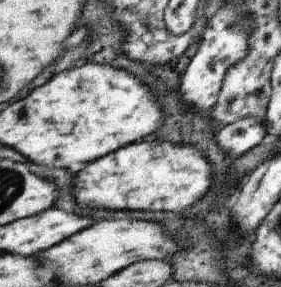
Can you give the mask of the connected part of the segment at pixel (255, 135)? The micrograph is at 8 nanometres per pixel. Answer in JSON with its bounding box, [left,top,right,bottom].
[213,117,265,159]

